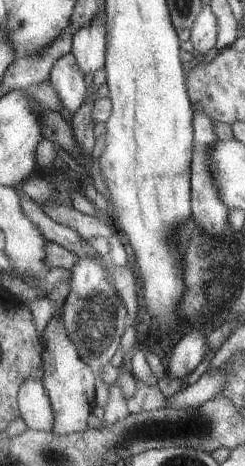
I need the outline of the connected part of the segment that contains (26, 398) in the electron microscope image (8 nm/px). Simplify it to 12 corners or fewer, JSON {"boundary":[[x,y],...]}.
{"boundary":[[29,378],[19,393],[28,428],[51,431],[55,412],[44,384]]}

